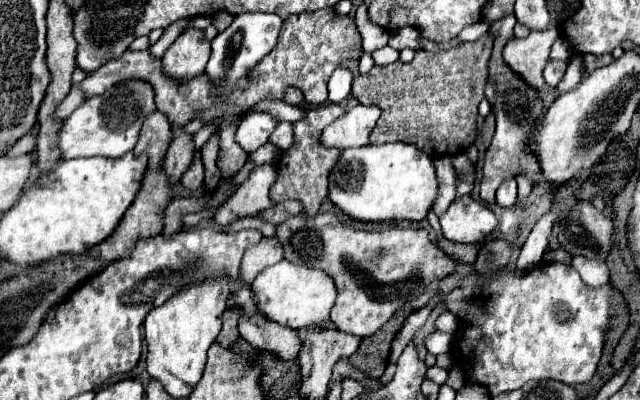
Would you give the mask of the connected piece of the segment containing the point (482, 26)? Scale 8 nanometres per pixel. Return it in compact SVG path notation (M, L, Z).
M478 22L478 24L470 26L470 28L464 28L458 38L460 38L460 40L470 40L470 42L474 42L474 40L486 36L486 34L488 34L488 24L486 24L486 22Z

